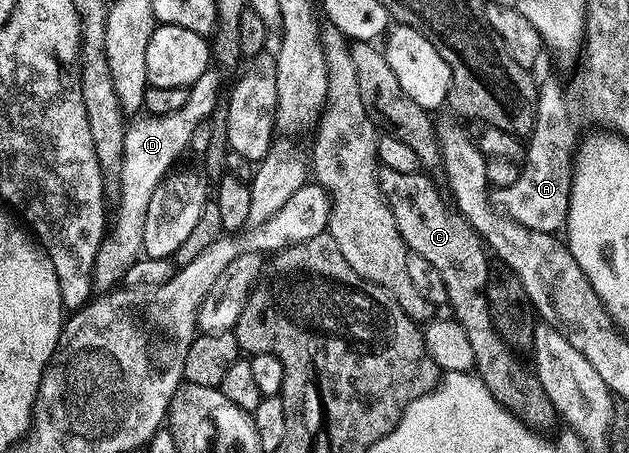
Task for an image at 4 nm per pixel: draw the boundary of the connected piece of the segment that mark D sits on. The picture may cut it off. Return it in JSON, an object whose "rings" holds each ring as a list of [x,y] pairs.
{"rings":[[[210,69],[189,88],[187,101],[175,113],[166,115],[149,115],[138,123],[128,124],[123,141],[123,165],[119,182],[121,182],[121,201],[117,207],[117,221],[112,222],[111,237],[101,241],[101,248],[95,257],[93,282],[98,292],[104,293],[116,288],[124,280],[127,269],[142,254],[143,221],[147,217],[147,204],[151,202],[151,193],[170,174],[173,162],[189,151],[191,133],[195,125],[206,122],[209,114],[217,107],[217,98],[221,95],[221,75],[217,69]]]}

